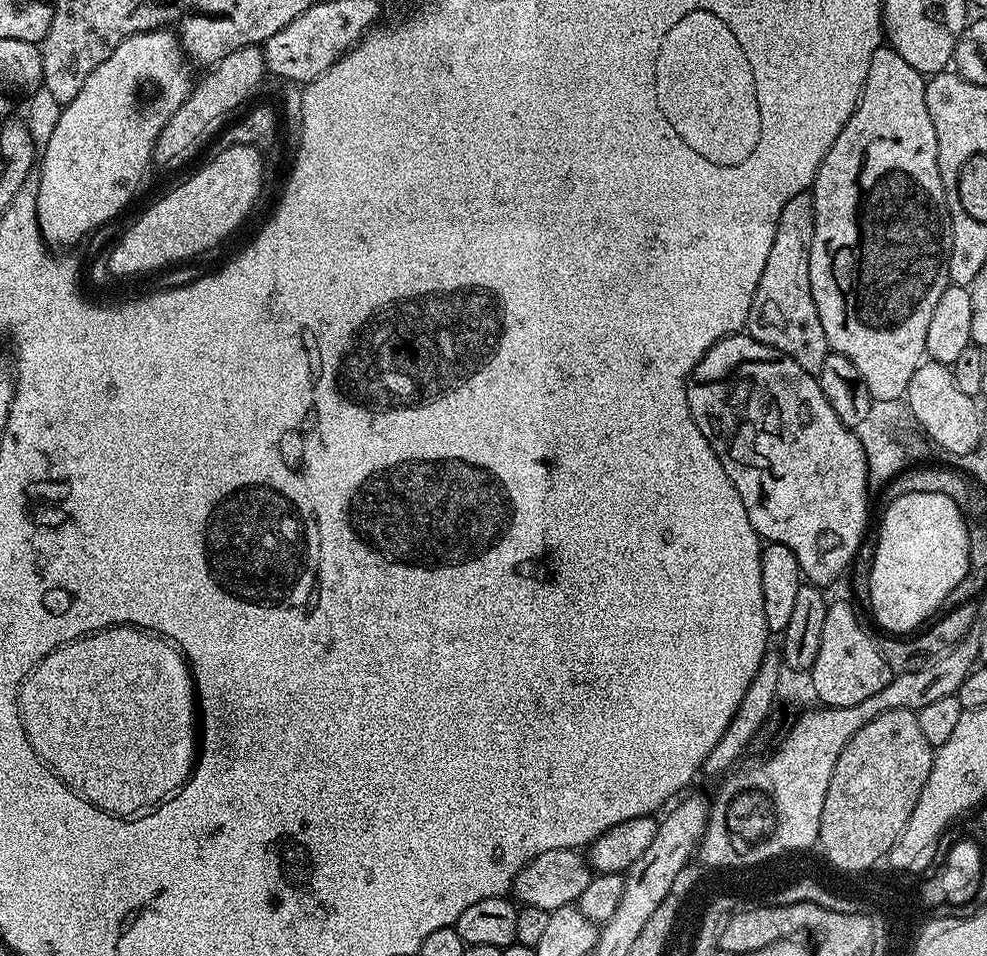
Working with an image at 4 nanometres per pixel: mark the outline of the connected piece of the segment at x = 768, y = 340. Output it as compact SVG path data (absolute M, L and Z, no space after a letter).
M811 191L799 192L786 202L786 206L782 206L782 214L774 230L774 246L770 246L766 270L762 270L762 278L756 287L746 332L758 342L794 358L802 370L819 374L830 349L810 290L810 246L813 238L812 194Z

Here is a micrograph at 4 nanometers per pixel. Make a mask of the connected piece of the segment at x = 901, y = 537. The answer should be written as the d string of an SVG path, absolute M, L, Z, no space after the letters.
M906 494L902 498L891 501L887 507L888 509L884 512L884 521L880 524L880 537L876 540L876 553L873 551L870 556L867 607L872 608L873 618L884 627L885 633L912 634L925 622L931 621L943 609L946 596L954 590L954 586L958 585L962 578L966 577L968 572L968 527L958 506L954 506L954 502L950 502L950 498L946 498L946 494Z

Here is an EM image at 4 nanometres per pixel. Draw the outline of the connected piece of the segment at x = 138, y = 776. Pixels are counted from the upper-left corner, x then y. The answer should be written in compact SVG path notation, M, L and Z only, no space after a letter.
M113 626L90 632L61 648L55 648L46 658L42 658L42 662L38 662L20 684L20 721L30 746L56 773L57 778L102 811L112 808L112 812L132 812L132 808L144 808L144 804L160 800L160 796L164 796L168 788L176 788L176 784L184 780L184 772L192 772L198 759L198 701L188 661L184 659L180 649L164 637L131 626Z

